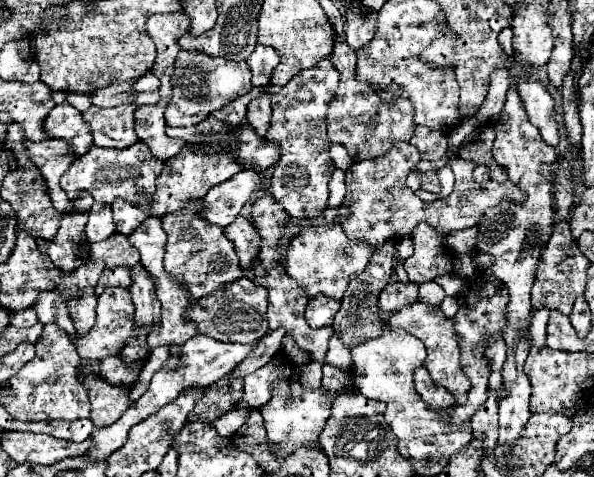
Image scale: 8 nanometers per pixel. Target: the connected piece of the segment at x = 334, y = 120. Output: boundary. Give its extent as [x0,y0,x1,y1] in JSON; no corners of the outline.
[326,33,416,161]

